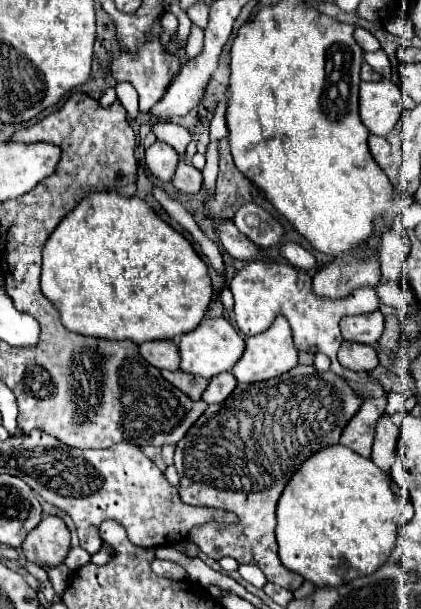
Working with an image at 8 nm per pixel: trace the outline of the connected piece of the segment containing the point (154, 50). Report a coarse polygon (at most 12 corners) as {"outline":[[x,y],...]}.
{"outline":[[161,27],[137,55],[111,63],[117,81],[133,83],[139,109],[163,97],[179,59],[163,51]]}

